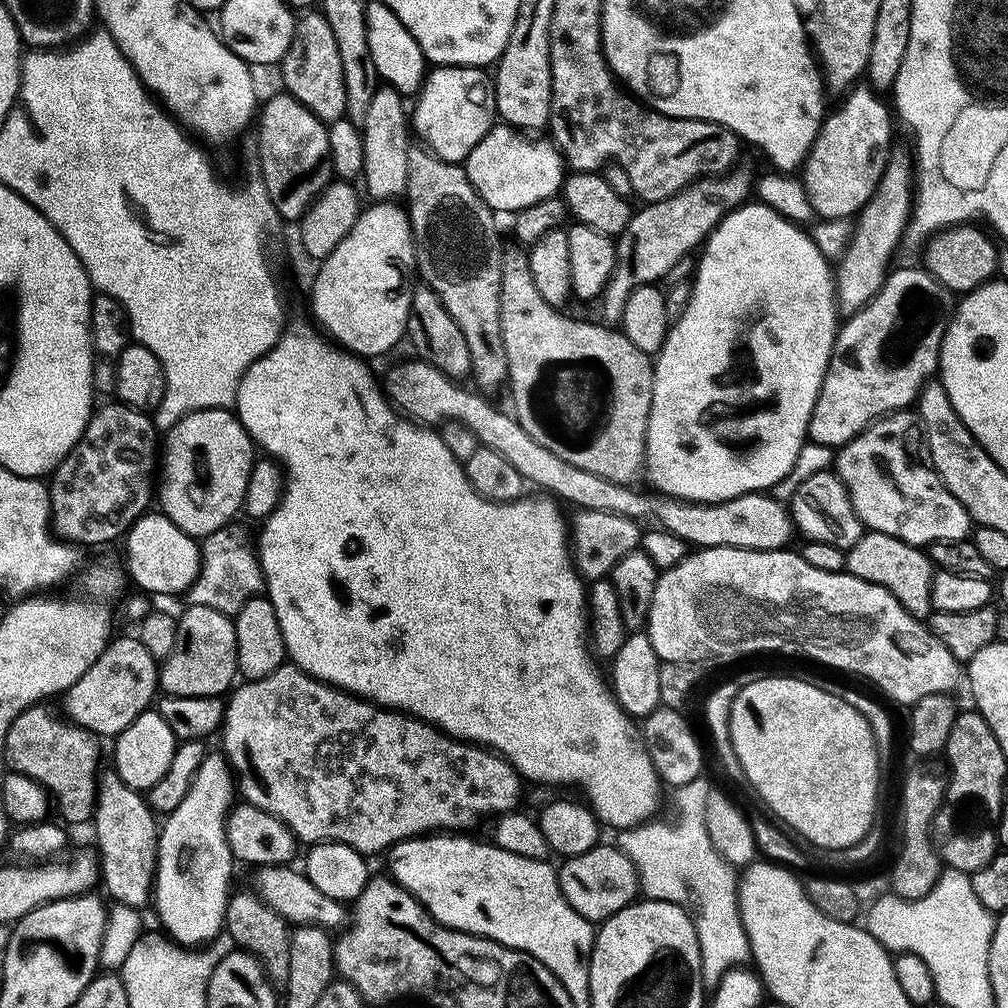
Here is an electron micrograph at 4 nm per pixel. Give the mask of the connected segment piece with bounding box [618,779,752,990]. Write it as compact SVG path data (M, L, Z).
M703 779L695 780L679 793L680 813L677 814L676 820L656 818L638 828L621 831L618 846L636 864L640 872L640 887L647 899L676 904L691 916L700 943L704 987L714 990L728 977L729 972L743 969L747 965L744 963L752 960L752 947L740 913L737 869L720 856L711 841L710 834L707 833L704 807L710 788L704 783Z

